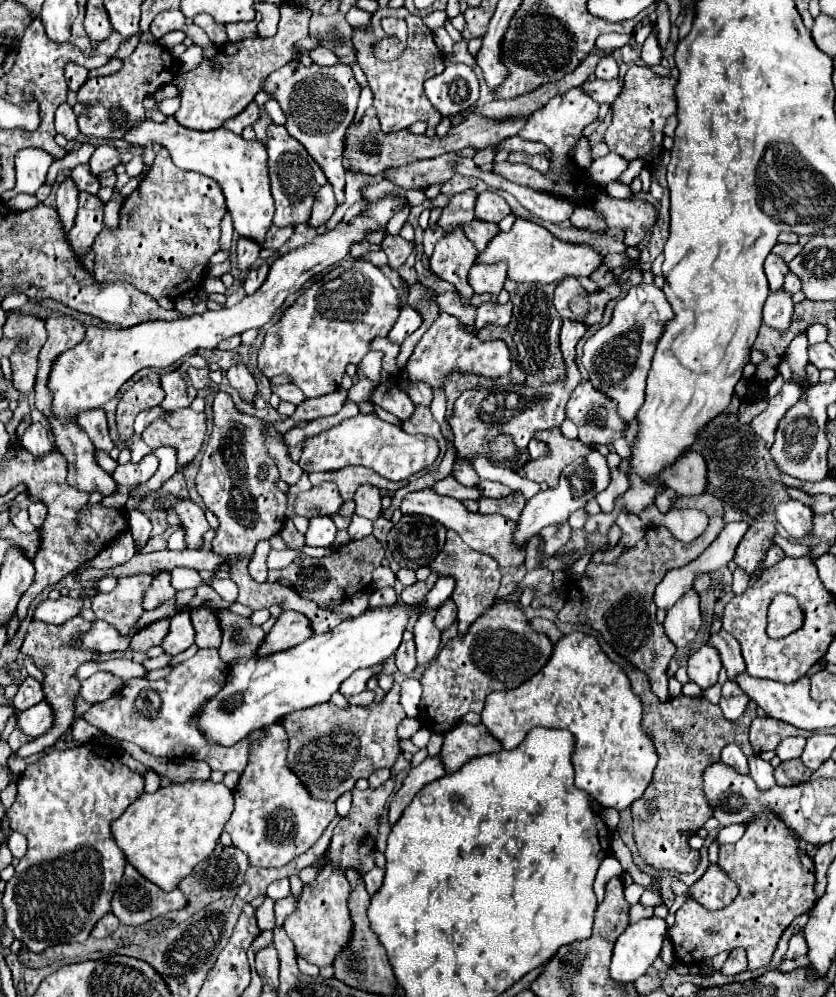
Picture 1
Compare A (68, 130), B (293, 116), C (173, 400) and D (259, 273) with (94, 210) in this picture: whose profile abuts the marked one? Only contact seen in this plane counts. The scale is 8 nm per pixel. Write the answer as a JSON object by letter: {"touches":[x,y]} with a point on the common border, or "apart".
{"A":"apart","B":"apart","C":"apart","D":"apart"}

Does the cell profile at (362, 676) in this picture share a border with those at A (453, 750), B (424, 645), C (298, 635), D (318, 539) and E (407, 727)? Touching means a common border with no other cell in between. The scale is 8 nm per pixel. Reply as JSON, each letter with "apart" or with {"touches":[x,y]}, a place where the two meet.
{"A":"apart","B":"apart","C":"apart","D":"apart","E":"apart"}

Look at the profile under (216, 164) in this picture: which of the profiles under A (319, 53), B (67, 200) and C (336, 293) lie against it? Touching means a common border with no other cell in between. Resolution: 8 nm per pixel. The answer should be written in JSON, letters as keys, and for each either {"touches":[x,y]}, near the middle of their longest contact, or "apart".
{"A":"apart","B":"apart","C":"apart"}

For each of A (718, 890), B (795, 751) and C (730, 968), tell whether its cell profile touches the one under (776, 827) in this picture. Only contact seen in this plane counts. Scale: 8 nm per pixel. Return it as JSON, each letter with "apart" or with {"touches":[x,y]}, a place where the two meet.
{"A":{"touches":[729,903]},"B":"apart","C":{"touches":[745,952]}}

